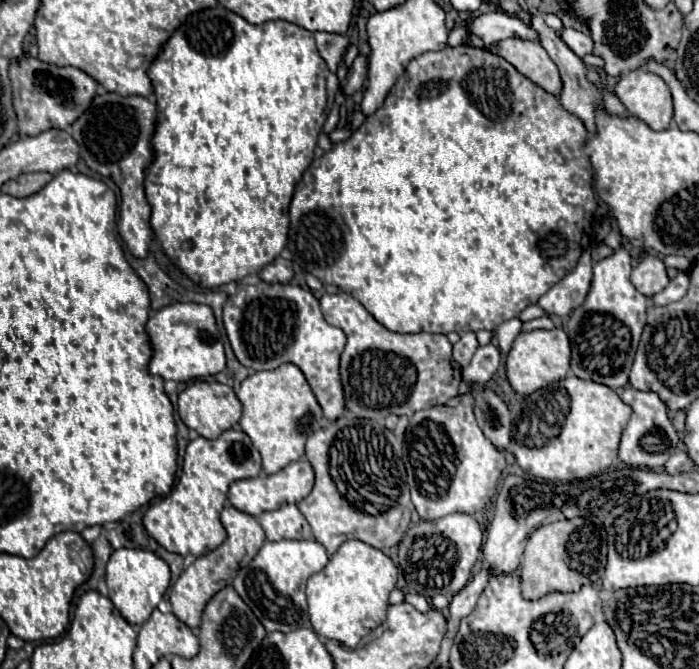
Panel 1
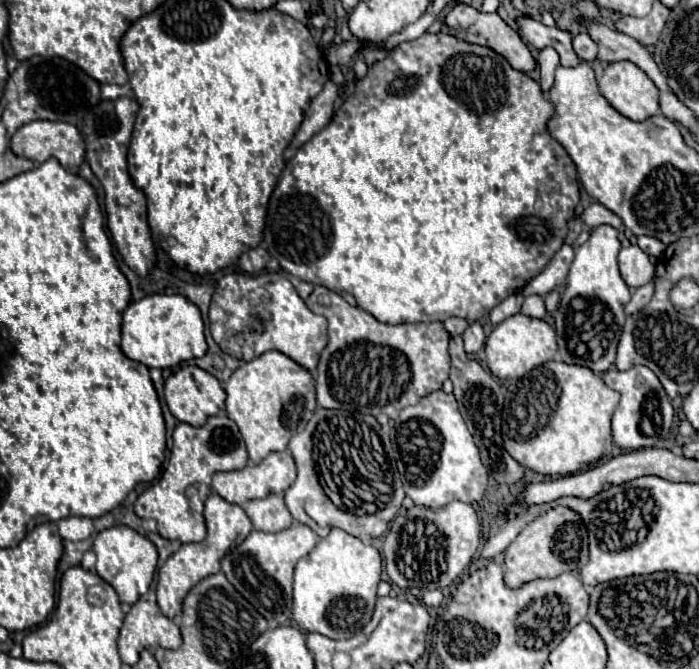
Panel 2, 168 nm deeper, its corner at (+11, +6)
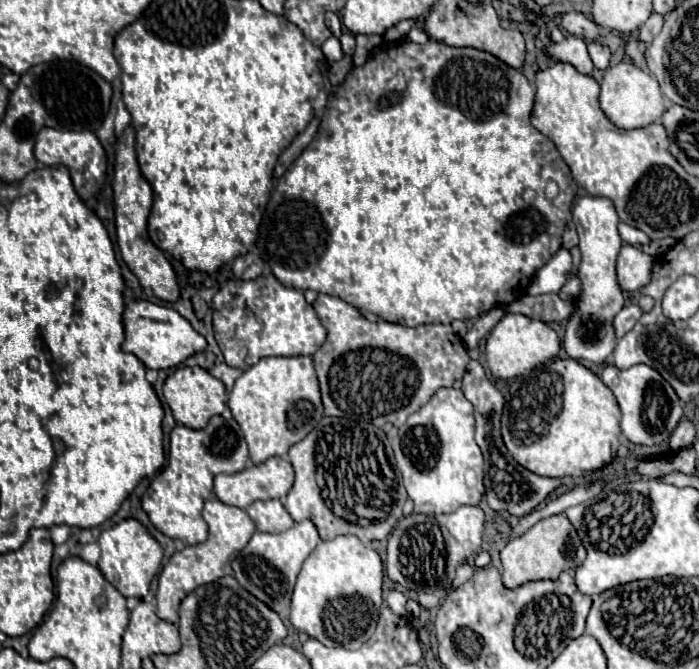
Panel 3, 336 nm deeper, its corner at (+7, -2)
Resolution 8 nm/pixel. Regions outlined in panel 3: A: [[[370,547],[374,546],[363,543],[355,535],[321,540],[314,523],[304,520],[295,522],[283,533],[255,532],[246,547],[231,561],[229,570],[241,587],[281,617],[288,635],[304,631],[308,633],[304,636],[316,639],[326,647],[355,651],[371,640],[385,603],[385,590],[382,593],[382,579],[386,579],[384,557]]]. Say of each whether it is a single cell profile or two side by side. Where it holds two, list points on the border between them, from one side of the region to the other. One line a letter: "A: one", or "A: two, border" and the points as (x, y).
A: two, border (321, 540), (307, 555), (296, 575), (288, 613), (288, 622), (294, 631)

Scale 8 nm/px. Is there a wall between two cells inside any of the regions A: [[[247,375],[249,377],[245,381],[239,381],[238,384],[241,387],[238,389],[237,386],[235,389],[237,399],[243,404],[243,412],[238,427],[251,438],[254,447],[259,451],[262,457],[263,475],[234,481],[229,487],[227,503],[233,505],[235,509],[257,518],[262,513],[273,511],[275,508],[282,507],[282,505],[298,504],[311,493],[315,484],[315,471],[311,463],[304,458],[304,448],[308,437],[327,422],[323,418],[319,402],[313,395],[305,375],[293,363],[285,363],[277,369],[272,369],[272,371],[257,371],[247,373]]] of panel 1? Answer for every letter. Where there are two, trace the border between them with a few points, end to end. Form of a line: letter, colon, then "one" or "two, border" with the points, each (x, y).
A: two, border (303, 458), (293, 460), (279, 470), (263, 475)

